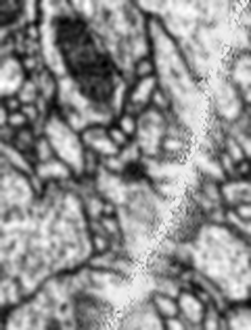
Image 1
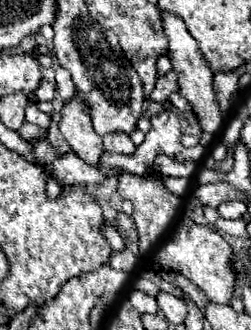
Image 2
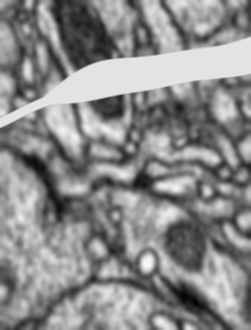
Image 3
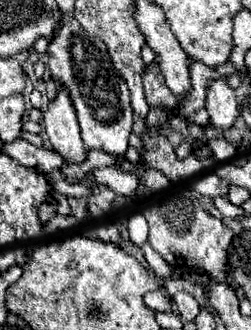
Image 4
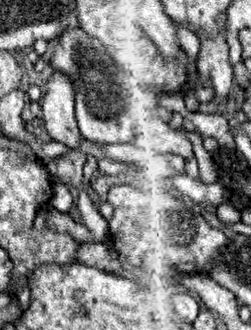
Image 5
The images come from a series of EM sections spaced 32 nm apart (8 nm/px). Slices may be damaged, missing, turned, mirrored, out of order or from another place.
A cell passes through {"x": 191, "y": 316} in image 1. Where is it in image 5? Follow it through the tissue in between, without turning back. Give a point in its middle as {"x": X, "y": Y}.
{"x": 188, "y": 308}

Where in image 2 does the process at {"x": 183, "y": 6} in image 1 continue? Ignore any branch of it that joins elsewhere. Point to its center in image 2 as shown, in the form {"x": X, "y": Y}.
{"x": 218, "y": 11}

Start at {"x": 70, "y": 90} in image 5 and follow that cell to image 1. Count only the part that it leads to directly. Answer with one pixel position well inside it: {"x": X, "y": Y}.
{"x": 67, "y": 145}

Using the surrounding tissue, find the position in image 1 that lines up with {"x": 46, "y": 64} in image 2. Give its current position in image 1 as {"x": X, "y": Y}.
{"x": 31, "y": 66}

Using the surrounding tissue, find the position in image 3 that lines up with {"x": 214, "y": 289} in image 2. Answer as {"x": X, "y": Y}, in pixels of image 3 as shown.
{"x": 239, "y": 327}

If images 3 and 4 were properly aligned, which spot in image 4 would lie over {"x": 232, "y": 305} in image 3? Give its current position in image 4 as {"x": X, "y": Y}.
{"x": 218, "y": 260}

